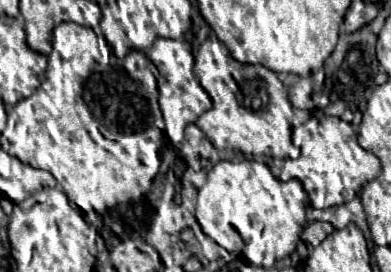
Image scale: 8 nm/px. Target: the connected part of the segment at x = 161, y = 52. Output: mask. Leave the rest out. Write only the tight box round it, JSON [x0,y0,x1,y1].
[147,39,211,145]

